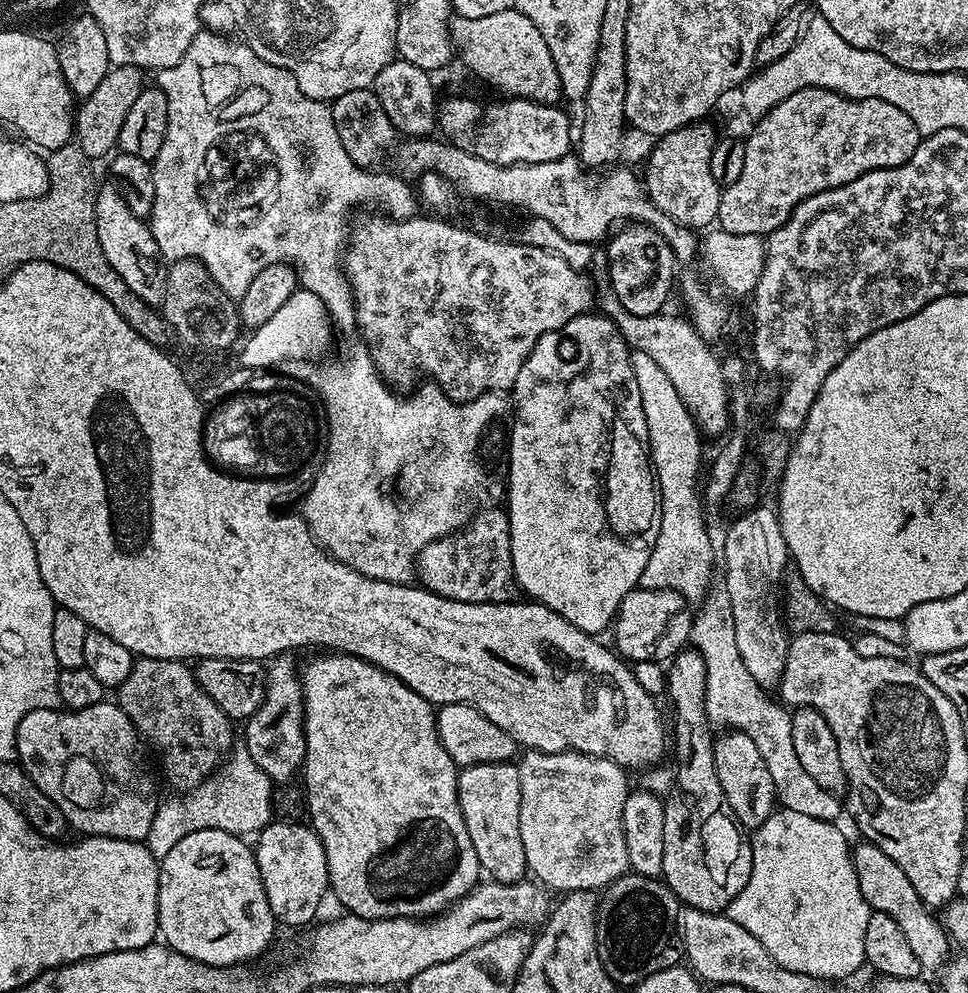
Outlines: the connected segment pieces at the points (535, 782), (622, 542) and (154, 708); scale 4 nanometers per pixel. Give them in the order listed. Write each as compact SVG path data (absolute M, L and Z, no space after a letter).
M529 749L521 758L517 765L522 793L519 829L529 873L560 894L580 889L596 892L625 875L629 851L621 814L630 791L627 771L613 760L581 752Z
M585 314L576 316L570 322L566 322L566 326L562 326L553 332L542 334L542 338L538 338L538 342L534 346L534 350L524 359L522 370L518 370L515 382L512 383L510 395L516 399L516 417L512 420L512 433L508 436L508 504L506 503L506 511L508 513L508 533L510 534L510 550L512 551L512 569L516 575L516 582L521 593L524 592L525 597L531 598L533 601L546 605L550 610L554 610L562 618L566 618L566 622L570 622L574 626L578 626L578 630L589 634L600 634L604 627L611 625L616 618L616 612L620 608L622 598L626 598L626 594L631 592L633 588L639 585L642 578L642 570L646 570L646 562L650 562L650 554L654 550L654 542L660 533L660 493L656 490L656 478L652 471L652 458L648 455L648 431L646 430L646 414L642 414L642 394L638 394L638 382L634 382L634 370L632 369L632 361L630 359L630 347L619 332L618 326L611 318L601 314Z
M141 656L118 689L120 708L141 737L156 747L165 778L180 794L191 793L212 776L233 747L233 721L202 691L195 671L188 667L183 660Z

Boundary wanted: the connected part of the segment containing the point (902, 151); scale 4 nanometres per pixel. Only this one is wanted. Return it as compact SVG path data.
M803 88L790 94L790 98L782 98L782 102L778 102L770 111L763 113L752 125L754 125L752 133L744 140L746 158L742 161L742 174L738 174L738 178L734 178L734 182L721 191L716 224L721 232L754 234L761 238L767 237L768 233L774 229L782 227L790 218L793 210L815 192L825 192L831 188L849 184L862 174L873 172L879 168L896 168L899 164L905 164L912 157L922 139L920 131L910 122L910 118L906 118L906 114L902 114L902 110L898 110L898 106L890 106L890 102L882 102L878 98L851 100L848 96L839 96L837 92L831 92L825 88Z

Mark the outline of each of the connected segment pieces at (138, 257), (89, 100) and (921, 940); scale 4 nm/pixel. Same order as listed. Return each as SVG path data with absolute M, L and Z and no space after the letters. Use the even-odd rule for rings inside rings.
M101 185L95 200L95 226L99 246L126 286L147 304L158 306L165 294L165 269L151 227L128 207L115 185Z
M117 64L108 69L92 94L79 101L74 112L74 143L92 162L98 162L104 155L107 157L119 145L126 110L130 110L133 95L146 87L144 76L145 73L139 68Z
M860 842L860 845L851 849L852 865L858 874L858 886L862 890L862 898L872 907L873 912L890 914L894 922L898 922L902 934L906 934L906 942L910 950L914 950L914 958L918 958L921 969L925 973L939 973L950 959L948 944L950 937L945 925L939 919L936 920L928 905L918 898L918 890L910 886L910 878L902 874L902 866L891 860L886 853L878 850L878 846L867 842Z

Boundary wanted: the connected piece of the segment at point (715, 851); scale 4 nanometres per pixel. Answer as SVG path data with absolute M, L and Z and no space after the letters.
M681 650L667 668L668 700L676 719L670 724L670 740L676 743L676 772L674 768L674 779L664 800L662 879L681 905L723 913L750 878L752 845L732 816L726 794L722 794L722 782L718 782L714 770L714 728L708 722L704 701L706 662L695 650Z

